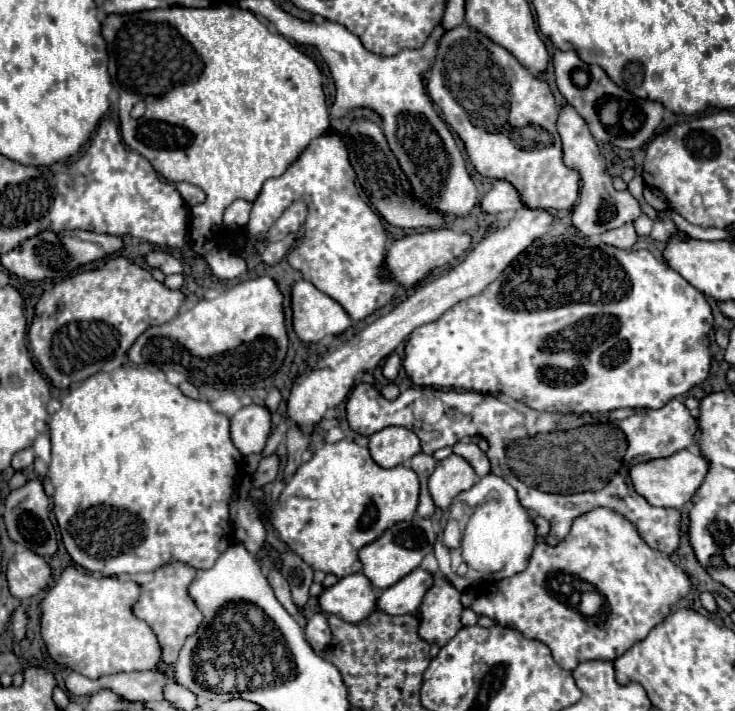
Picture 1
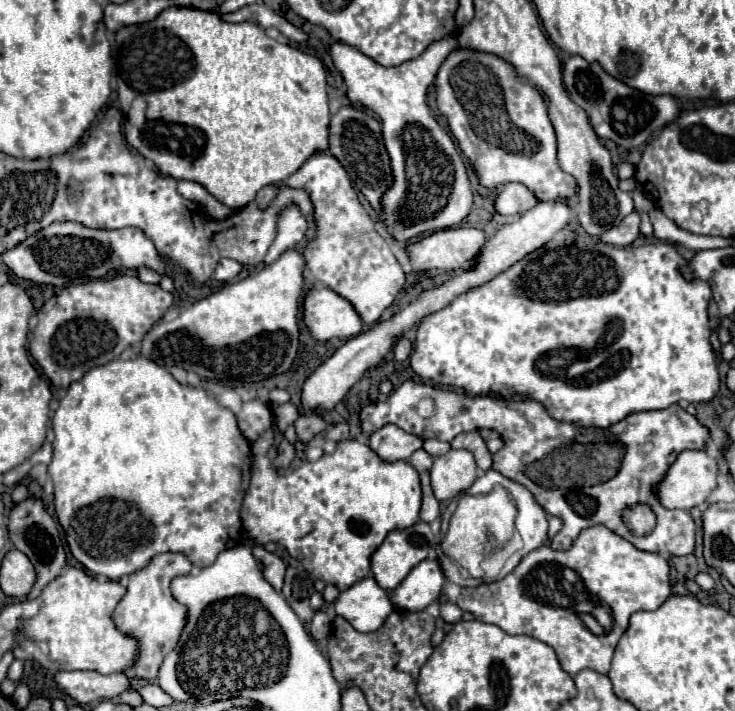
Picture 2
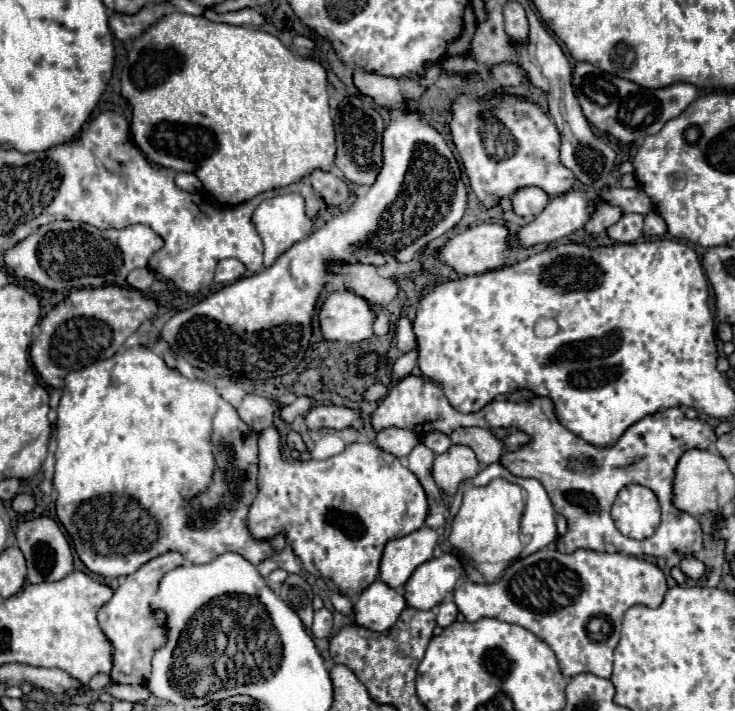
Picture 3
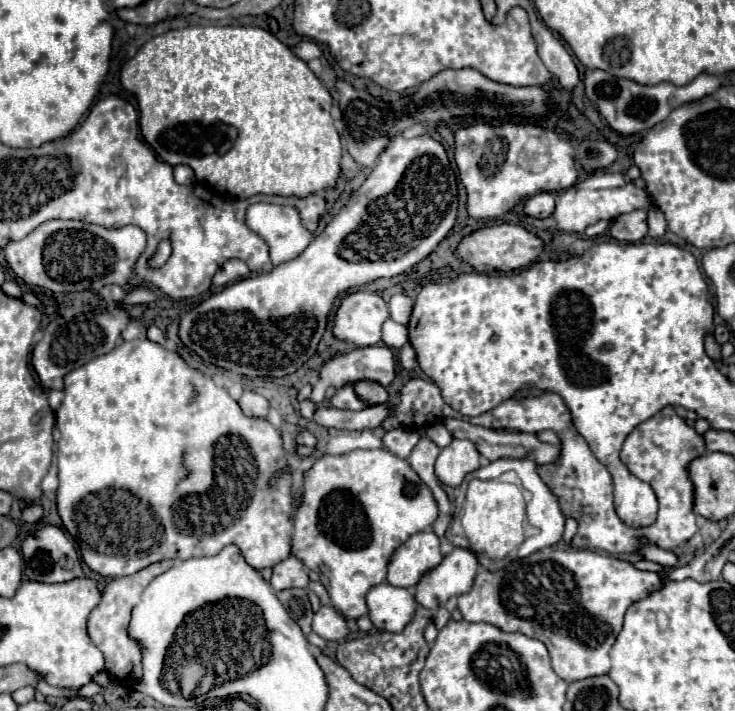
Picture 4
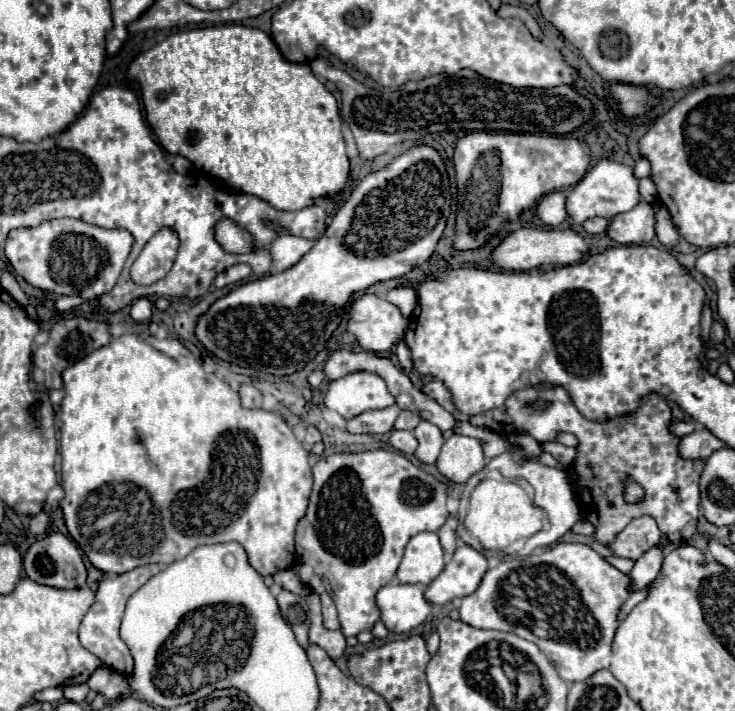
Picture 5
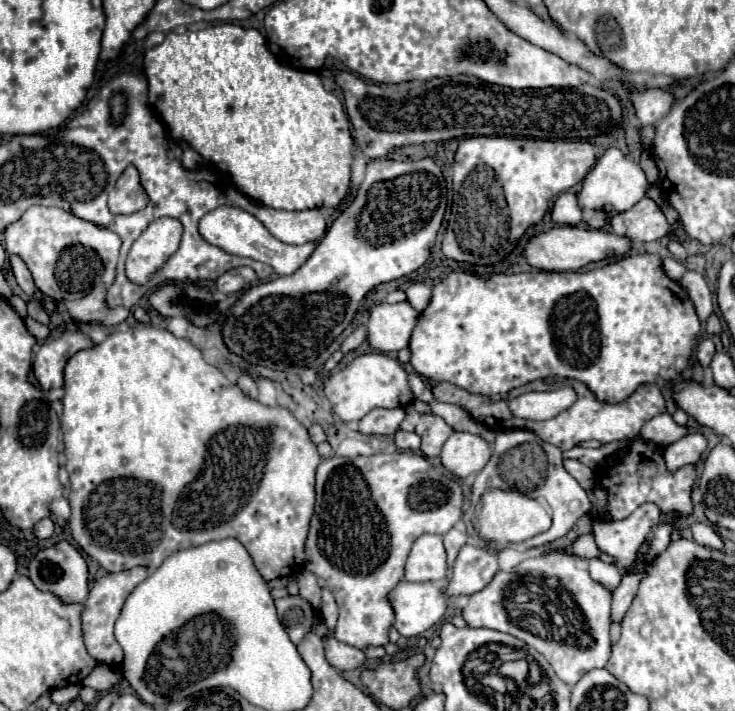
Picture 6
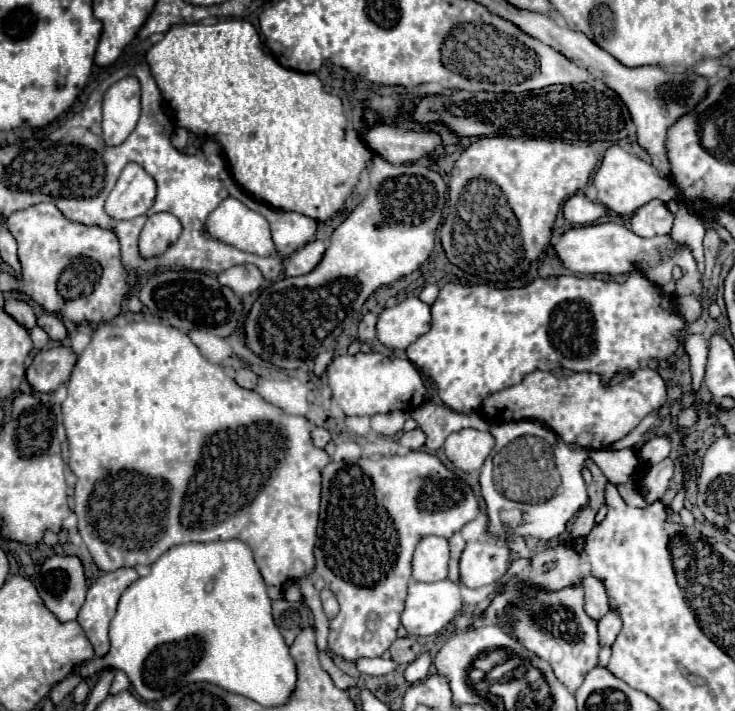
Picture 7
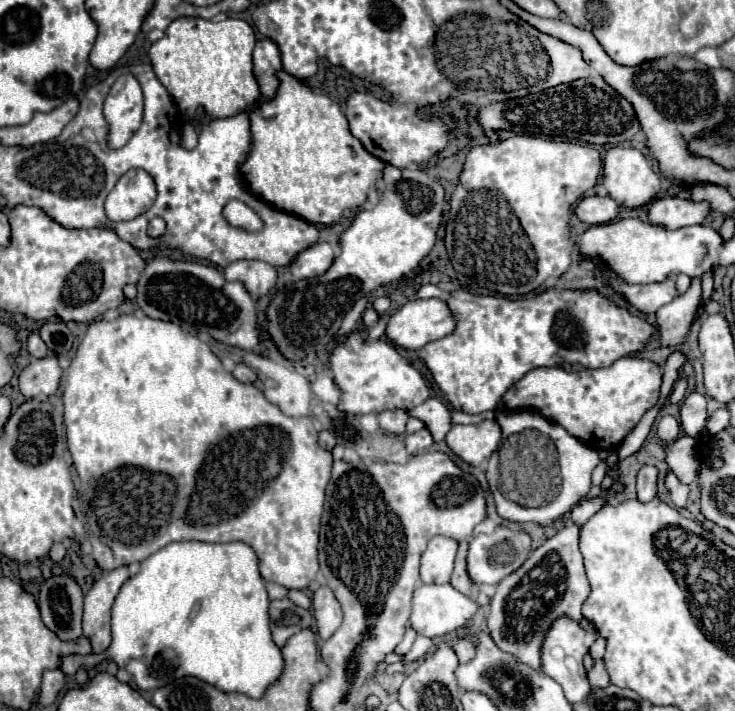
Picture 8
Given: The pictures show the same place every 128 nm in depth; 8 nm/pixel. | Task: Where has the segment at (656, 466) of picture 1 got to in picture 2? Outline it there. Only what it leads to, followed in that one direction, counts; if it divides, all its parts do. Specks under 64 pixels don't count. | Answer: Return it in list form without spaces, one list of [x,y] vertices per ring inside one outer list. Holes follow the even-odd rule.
[[[684,450],[668,470],[668,476],[660,482],[660,488],[656,488],[656,494],[660,496],[660,502],[666,508],[690,510],[698,504],[704,504],[716,486],[718,486],[718,460],[708,456],[704,450]]]

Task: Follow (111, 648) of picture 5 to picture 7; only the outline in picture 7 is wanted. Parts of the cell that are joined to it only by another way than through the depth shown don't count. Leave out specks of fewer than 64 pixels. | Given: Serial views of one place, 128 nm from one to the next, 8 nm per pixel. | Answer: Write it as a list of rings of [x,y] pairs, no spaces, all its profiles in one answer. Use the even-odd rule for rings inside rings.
[[[118,568],[114,572],[102,574],[88,590],[86,602],[80,608],[78,624],[82,626],[86,638],[92,642],[96,656],[108,654],[108,626],[112,616],[116,614],[116,604],[122,592],[138,580],[138,572],[134,568]]]

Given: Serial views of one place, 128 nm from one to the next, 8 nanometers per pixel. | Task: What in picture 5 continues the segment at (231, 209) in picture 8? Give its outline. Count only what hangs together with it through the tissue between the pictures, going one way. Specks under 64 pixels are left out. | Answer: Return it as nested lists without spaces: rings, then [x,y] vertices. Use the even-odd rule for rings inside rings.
[[[224,218],[215,226],[215,239],[220,246],[232,254],[248,253],[253,248],[253,239],[249,232],[237,226],[231,219]],[[280,234],[268,246],[268,252],[272,256],[272,270],[278,274],[282,270],[292,268],[312,248],[312,244],[314,244],[312,240],[300,240],[298,236]]]

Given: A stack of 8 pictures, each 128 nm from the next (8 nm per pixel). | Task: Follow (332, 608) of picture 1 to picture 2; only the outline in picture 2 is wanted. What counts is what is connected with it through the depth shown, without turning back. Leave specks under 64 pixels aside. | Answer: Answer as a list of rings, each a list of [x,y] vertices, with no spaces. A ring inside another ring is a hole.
[[[368,576],[340,592],[334,608],[336,614],[346,618],[358,632],[374,632],[382,628],[384,620],[394,610],[394,604],[388,592],[380,588],[372,576]]]

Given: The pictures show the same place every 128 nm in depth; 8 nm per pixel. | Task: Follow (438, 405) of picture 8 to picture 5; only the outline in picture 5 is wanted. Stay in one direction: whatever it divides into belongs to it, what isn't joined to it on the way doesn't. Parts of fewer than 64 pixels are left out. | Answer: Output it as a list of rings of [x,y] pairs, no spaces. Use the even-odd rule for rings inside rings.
[[[420,420],[420,424],[414,430],[414,436],[418,438],[418,448],[416,448],[416,458],[424,464],[434,464],[440,448],[444,444],[442,430],[426,420]]]

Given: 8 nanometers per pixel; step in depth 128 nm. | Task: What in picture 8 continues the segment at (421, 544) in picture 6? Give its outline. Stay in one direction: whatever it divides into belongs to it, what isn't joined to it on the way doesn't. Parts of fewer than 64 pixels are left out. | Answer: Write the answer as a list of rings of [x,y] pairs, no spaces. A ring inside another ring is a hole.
[[[434,536],[422,554],[420,576],[424,584],[448,584],[454,568],[458,544],[446,536]]]

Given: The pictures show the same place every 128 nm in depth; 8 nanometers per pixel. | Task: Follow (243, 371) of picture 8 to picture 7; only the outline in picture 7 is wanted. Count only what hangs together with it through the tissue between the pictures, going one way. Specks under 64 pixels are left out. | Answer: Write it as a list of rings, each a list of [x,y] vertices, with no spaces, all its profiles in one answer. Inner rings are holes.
[[[248,368],[236,370],[236,382],[238,382],[242,388],[252,390],[252,388],[256,386],[256,380],[258,380],[258,376],[256,376],[252,370],[248,370]]]

